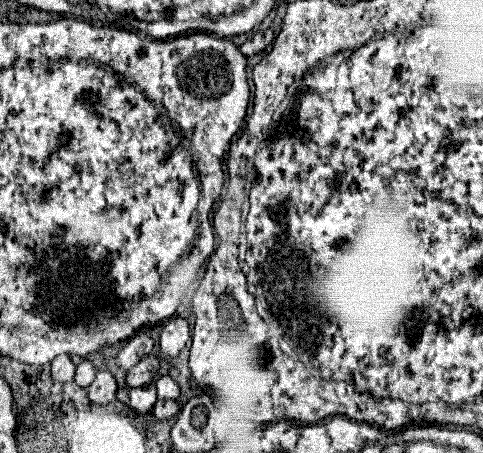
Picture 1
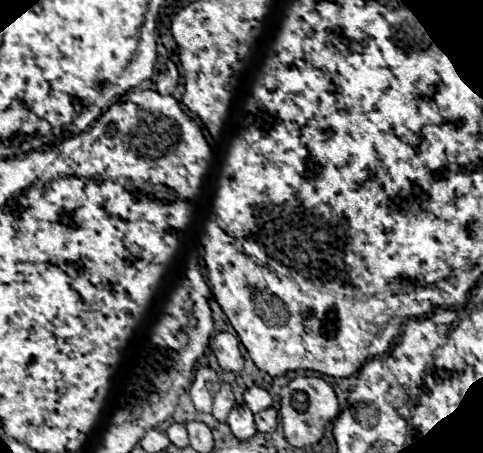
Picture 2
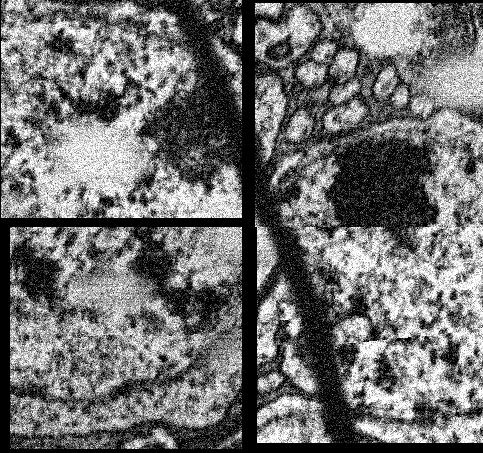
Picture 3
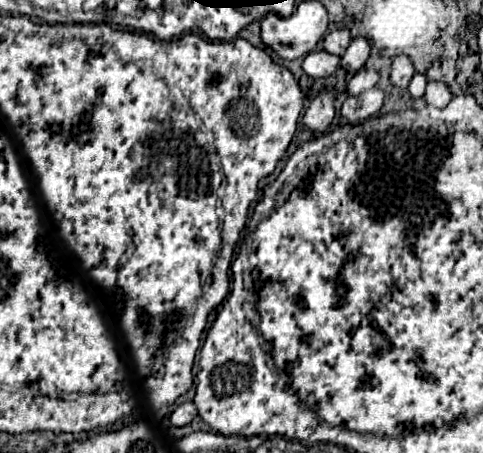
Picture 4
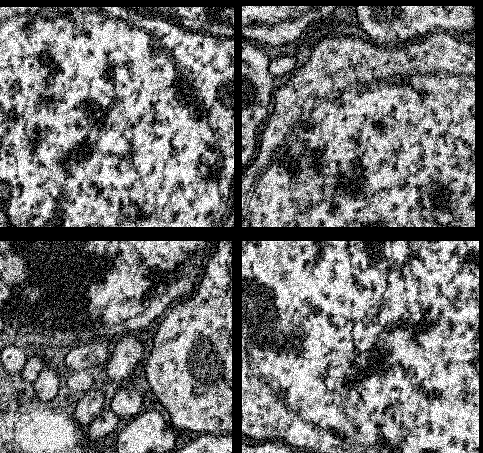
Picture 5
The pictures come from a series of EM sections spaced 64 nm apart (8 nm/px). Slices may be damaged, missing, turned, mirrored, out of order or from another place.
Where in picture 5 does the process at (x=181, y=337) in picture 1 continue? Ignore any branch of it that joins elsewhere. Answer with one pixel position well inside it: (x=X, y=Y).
(x=126, y=353)

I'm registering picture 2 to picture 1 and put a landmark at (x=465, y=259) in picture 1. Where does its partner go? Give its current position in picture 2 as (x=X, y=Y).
(x=427, y=118)

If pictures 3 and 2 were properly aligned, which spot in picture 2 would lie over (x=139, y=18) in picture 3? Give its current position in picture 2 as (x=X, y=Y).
(x=433, y=292)

